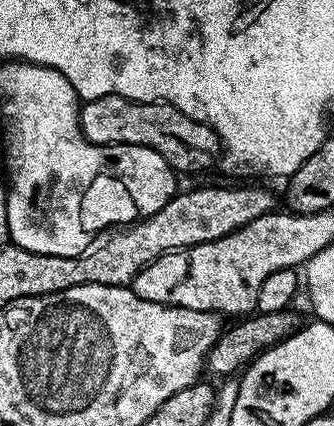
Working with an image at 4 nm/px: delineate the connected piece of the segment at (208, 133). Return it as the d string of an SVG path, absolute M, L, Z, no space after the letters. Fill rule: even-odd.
M116 94L87 100L78 109L78 125L94 144L127 144L156 150L175 173L202 172L219 163L222 140L199 120L188 118L176 106L161 102L129 100Z

